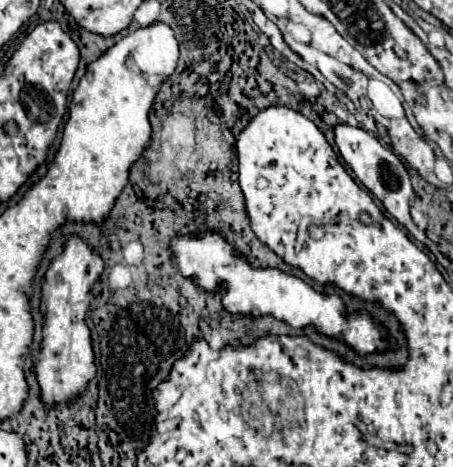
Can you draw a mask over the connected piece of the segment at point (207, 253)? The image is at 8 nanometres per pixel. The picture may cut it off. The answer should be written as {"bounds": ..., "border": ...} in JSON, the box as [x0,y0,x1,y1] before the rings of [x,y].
{"bounds":[171,231,385,353],"border":[[[207,231],[201,237],[175,237],[171,241],[175,263],[179,271],[185,277],[197,277],[197,285],[201,285],[205,291],[213,293],[217,285],[223,281],[227,283],[227,291],[223,295],[223,307],[231,313],[251,313],[255,317],[259,315],[273,315],[281,321],[287,321],[291,327],[305,327],[313,323],[321,333],[337,337],[351,345],[359,353],[371,353],[385,349],[385,329],[375,325],[373,319],[367,313],[361,315],[343,315],[345,305],[341,297],[337,295],[321,295],[305,281],[285,275],[279,269],[251,269],[247,259],[239,257],[233,247],[215,231]]]}

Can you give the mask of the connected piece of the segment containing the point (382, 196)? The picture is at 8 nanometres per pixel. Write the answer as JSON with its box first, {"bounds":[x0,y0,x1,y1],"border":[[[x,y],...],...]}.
{"bounds":[335,125,427,243],"border":[[[337,125],[335,127],[335,143],[339,147],[341,157],[345,163],[353,169],[357,179],[383,203],[383,207],[421,243],[427,243],[427,235],[413,223],[409,215],[409,201],[413,197],[413,187],[409,181],[409,173],[405,165],[399,161],[399,157],[385,145],[379,143],[379,139],[359,127],[349,127],[349,125]]]}

